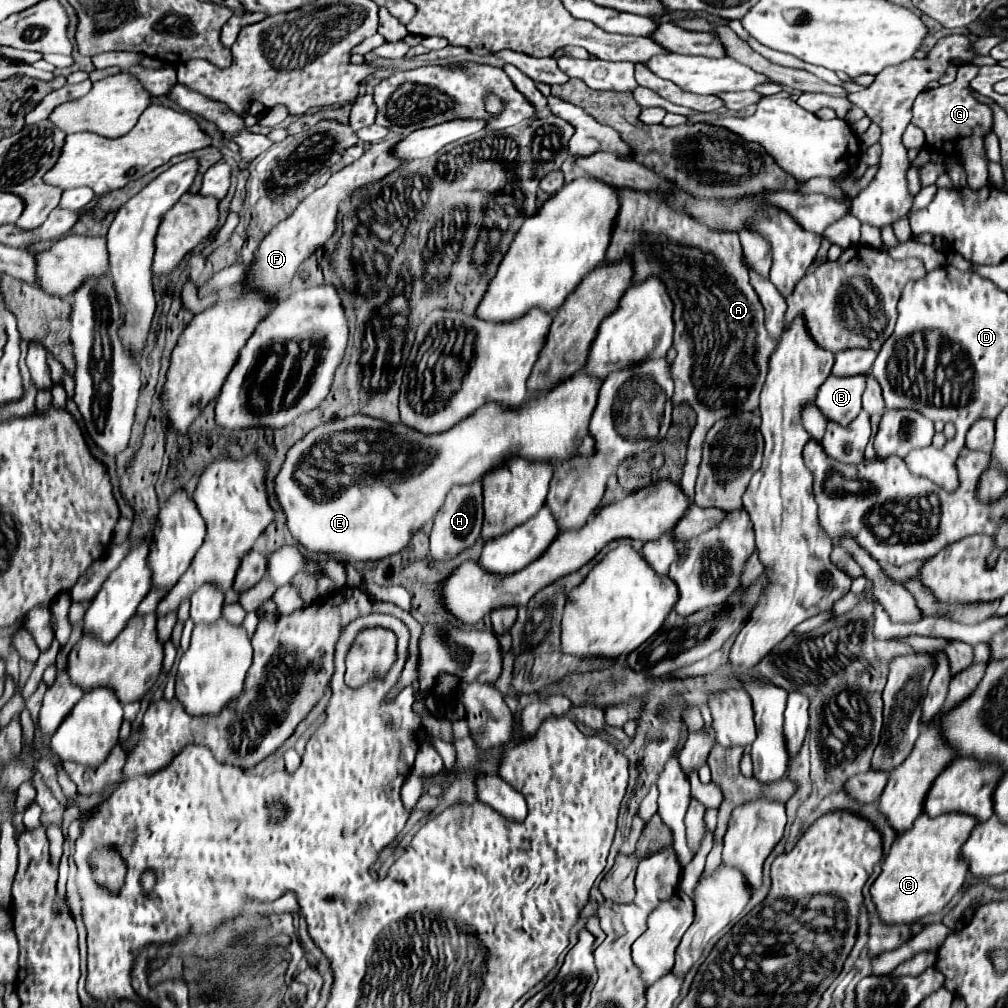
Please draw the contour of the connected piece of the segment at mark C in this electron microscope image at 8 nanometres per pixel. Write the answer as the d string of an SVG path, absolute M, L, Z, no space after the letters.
M948 813L936 819L920 815L910 831L896 837L882 863L882 873L870 889L884 925L912 925L926 915L940 913L950 903L968 873L966 863L960 861L960 847L974 825L976 819L962 813Z

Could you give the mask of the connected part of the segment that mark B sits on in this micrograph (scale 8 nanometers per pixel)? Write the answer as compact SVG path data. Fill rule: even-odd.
M868 373L836 377L830 375L818 389L816 403L830 421L850 423L862 409L862 393L866 389Z

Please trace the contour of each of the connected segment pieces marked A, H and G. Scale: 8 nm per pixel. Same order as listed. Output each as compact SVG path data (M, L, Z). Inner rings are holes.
M624 187L618 189L620 211L612 227L612 239L604 261L614 263L628 259L634 265L632 285L656 275L666 285L674 303L674 349L678 355L670 363L674 381L672 403L686 401L698 415L688 441L684 475L680 479L682 489L692 499L706 431L722 417L736 411L754 411L758 407L768 359L776 343L764 329L764 309L750 285L738 233L710 231L688 215L670 209L658 197L636 195L638 197L630 197L630 189ZM630 199L636 201L634 205L638 205L640 211L630 209Z
M470 483L466 487L454 487L440 507L434 527L430 533L430 553L434 559L452 559L460 555L464 549L470 549L480 537L482 527L482 485Z
M978 65L958 67L958 77L950 85L922 91L914 101L912 125L920 127L926 133L926 145L936 149L942 155L958 155L964 161L964 171L968 175L968 187L982 187L988 183L988 155L986 155L986 135L994 127L994 111L990 105L978 101L972 95L970 81L978 75Z

